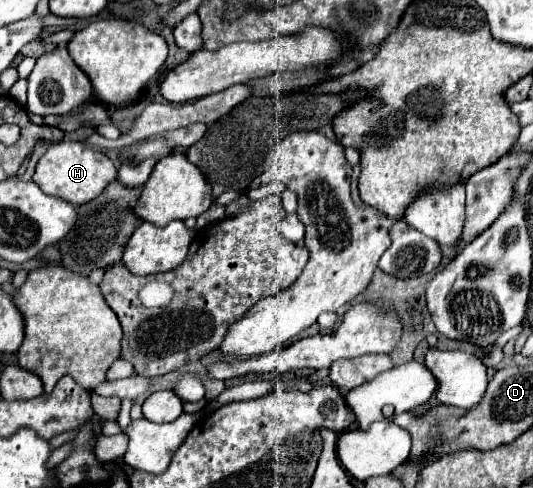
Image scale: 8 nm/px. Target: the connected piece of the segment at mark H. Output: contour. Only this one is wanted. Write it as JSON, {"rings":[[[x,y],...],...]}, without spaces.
{"rings":[[[62,140],[58,144],[52,144],[38,160],[32,180],[44,190],[44,194],[58,196],[66,202],[72,202],[74,206],[82,206],[100,196],[102,190],[116,180],[116,166],[104,152],[96,148],[84,146],[82,142]]]}

